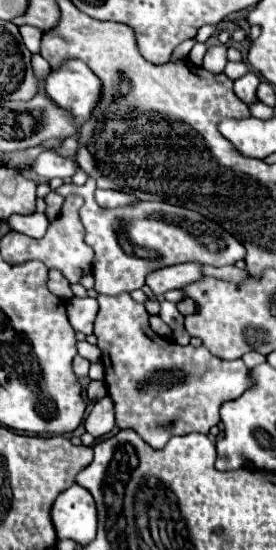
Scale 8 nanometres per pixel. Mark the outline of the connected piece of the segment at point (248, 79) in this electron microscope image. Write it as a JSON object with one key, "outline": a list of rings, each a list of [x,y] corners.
{"outline":[[[248,73],[244,77],[240,77],[236,83],[234,83],[234,93],[240,101],[244,101],[246,105],[252,105],[258,101],[256,97],[256,89],[260,85],[260,79],[254,75],[254,73]]]}

